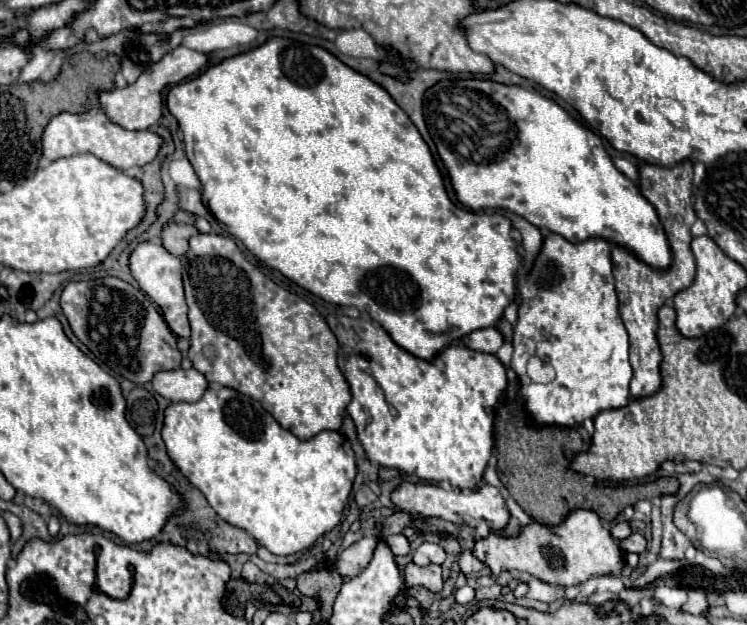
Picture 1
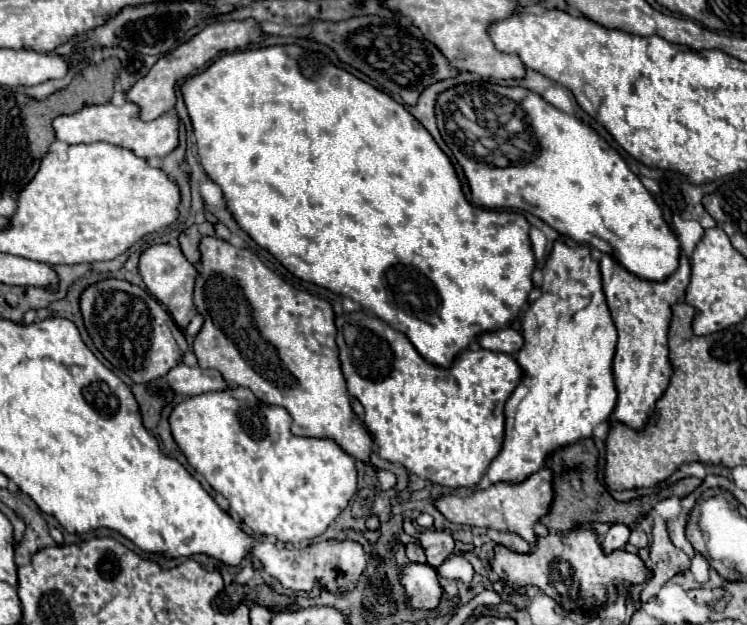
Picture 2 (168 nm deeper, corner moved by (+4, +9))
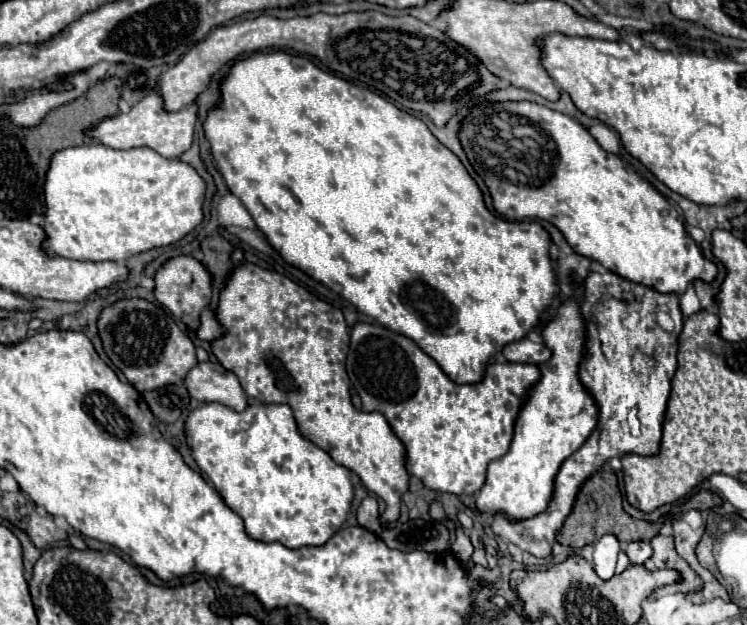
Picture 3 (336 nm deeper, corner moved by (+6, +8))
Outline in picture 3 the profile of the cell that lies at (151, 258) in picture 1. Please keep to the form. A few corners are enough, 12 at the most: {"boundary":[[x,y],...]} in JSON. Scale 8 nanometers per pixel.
{"boundary":[[180,255],[156,273],[156,301],[192,331],[212,299],[212,277]]}

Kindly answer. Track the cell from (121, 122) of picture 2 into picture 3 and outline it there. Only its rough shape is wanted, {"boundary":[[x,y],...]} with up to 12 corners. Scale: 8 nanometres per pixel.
{"boundary":[[158,93],[88,129],[112,149],[190,149],[198,107],[168,113]]}

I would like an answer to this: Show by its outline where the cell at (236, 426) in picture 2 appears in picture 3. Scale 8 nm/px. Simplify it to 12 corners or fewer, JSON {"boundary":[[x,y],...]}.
{"boundary":[[288,405],[188,415],[196,463],[246,533],[320,547],[350,471]]}

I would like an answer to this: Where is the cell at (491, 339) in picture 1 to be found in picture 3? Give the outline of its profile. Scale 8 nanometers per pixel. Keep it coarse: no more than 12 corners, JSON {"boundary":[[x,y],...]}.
{"boundary":[[530,339],[510,343],[504,355],[512,363],[540,365],[552,357],[546,345]]}

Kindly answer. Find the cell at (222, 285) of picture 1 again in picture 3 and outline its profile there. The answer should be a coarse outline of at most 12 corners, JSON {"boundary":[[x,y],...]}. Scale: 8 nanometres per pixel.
{"boundary":[[232,271],[212,353],[254,401],[386,501],[410,485],[382,413],[352,407],[342,311]]}

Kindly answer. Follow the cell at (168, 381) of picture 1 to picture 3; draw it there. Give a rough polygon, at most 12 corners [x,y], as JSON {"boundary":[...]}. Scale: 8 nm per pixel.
{"boundary":[[198,363],[186,375],[190,395],[234,411],[250,405],[238,377],[220,363]]}

